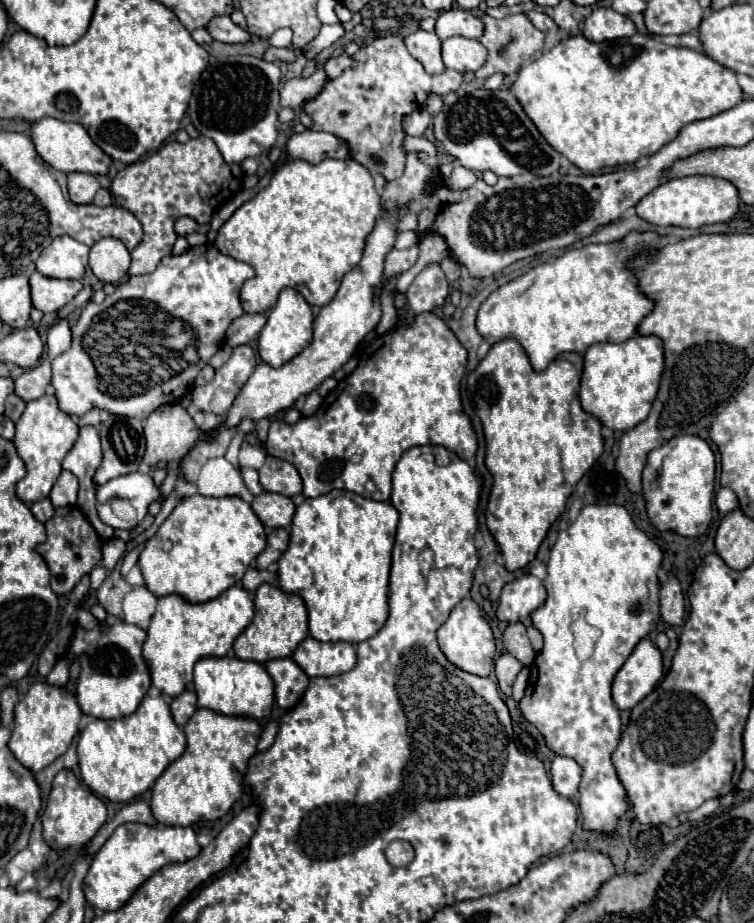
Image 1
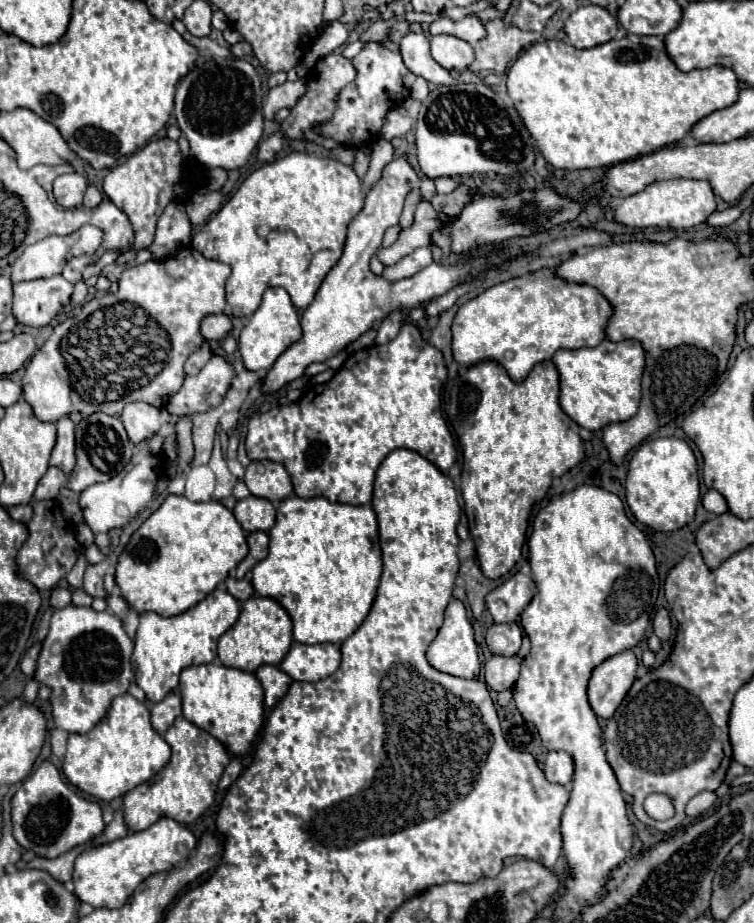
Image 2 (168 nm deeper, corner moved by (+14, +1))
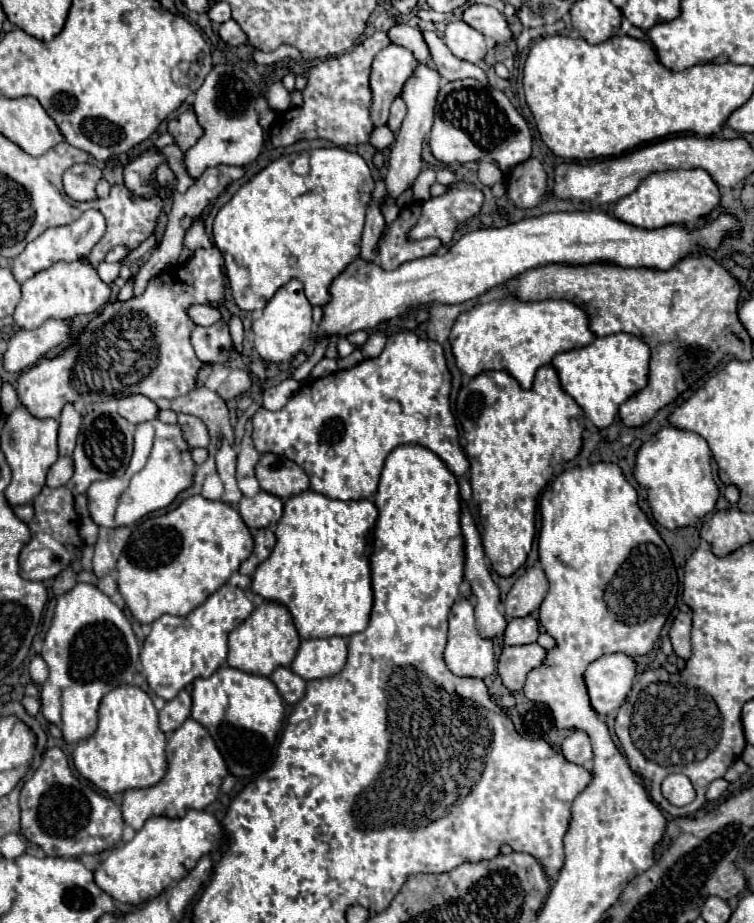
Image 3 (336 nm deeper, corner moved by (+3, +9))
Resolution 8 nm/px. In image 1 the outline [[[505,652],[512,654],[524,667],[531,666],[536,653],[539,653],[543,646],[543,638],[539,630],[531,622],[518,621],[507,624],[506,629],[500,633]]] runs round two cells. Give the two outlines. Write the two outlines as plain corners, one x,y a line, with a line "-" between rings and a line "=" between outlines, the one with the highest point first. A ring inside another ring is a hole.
518,621
507,624
506,629
500,633
500,636
506,653
518,658
519,662
524,664
524,667
531,666
534,658
536,658
536,652
533,651
527,636
525,622
=
527,622
526,624
526,632
533,647
533,651
539,653
543,646
543,638
542,635
539,633
539,630
532,625
531,622

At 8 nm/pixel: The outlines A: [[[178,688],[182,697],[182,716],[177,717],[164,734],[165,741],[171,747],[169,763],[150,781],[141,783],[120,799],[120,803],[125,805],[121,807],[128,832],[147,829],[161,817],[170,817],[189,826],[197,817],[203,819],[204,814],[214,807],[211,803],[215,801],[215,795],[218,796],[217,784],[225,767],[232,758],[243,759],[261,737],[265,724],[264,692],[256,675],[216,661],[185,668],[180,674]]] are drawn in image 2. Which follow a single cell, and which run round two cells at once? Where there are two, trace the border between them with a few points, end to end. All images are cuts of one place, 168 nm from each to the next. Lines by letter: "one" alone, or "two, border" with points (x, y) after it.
A: two, border (181, 716), (184, 716), (212, 735), (224, 747), (231, 758)

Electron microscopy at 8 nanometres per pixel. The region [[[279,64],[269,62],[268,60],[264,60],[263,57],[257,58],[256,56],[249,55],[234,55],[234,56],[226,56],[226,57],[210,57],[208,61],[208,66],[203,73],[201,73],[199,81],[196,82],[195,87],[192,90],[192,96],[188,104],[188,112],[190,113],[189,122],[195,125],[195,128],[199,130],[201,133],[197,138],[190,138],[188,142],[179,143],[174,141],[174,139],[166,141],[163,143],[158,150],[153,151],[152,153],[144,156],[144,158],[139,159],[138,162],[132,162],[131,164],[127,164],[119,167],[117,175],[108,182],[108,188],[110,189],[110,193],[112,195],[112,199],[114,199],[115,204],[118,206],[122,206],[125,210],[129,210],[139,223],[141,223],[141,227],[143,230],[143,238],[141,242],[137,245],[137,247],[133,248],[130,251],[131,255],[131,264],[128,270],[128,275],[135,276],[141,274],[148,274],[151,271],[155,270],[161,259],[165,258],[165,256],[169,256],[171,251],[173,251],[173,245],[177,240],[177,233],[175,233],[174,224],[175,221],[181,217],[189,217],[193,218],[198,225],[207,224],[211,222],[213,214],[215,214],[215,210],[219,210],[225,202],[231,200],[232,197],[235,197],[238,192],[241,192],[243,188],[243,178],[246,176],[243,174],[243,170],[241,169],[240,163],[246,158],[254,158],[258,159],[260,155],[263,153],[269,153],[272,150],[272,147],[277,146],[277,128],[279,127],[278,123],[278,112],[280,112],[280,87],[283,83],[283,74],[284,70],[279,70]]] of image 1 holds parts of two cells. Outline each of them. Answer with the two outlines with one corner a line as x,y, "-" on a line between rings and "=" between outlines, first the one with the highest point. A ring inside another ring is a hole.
234,55
226,57
210,57
208,66
201,73
199,81
192,90
188,104
189,122
195,125
203,136
212,138
224,162
228,164
241,163
246,158
258,159
263,153
269,153
277,146
278,112
280,112
280,87
283,83
284,70
279,70
279,64
264,60
263,57
249,55
=
203,135
183,144
168,140
158,150
138,162
119,167
118,171
108,182
112,199
116,205
129,210
143,230
141,242
130,251
128,275
131,276
151,273
161,259
171,254
178,237
174,229
177,219
193,218
198,225
211,222
215,210
241,192
246,176
240,163
224,162
212,138

